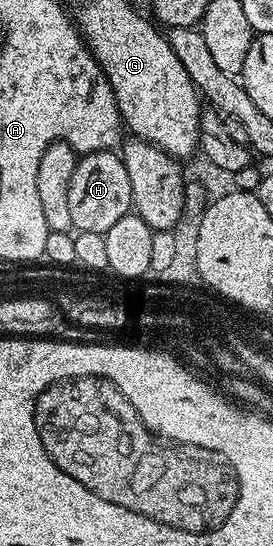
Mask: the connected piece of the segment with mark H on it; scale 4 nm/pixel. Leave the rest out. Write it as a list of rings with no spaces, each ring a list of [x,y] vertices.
[[[92,150],[92,154],[84,158],[82,155],[73,168],[73,180],[69,180],[69,213],[76,231],[107,234],[121,216],[132,213],[133,184],[129,184],[129,173],[115,150]]]

